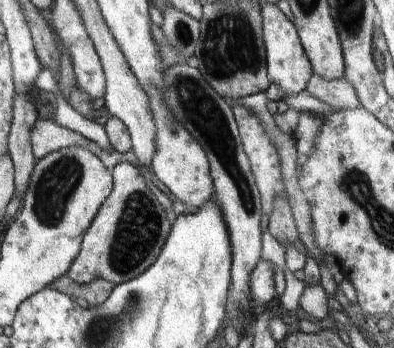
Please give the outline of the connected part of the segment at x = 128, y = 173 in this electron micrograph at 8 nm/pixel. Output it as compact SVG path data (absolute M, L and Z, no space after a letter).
M123 161L111 169L110 175L114 182L112 193L84 234L80 253L67 273L79 284L102 278L118 285L138 277L156 261L172 229L165 209L146 185L140 169Z

